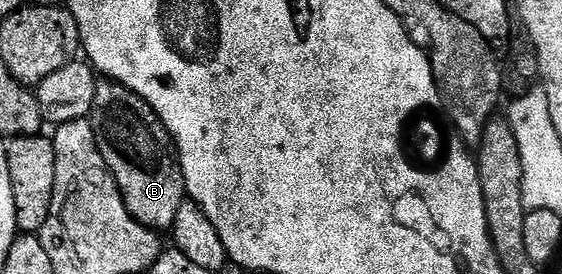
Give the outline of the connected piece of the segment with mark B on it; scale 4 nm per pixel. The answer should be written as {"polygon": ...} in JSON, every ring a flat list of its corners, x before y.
{"polygon":[[112,81,98,82,91,122,95,129,95,141,99,145,99,153,103,153,103,161,107,169,115,177,117,188,125,202,125,208,151,231,165,233,175,221,175,213,179,213,179,205,186,202,185,178,181,172,181,164,177,162,173,139,169,130,159,121,159,117,151,109,145,99,140,99,131,89,121,83]]}

